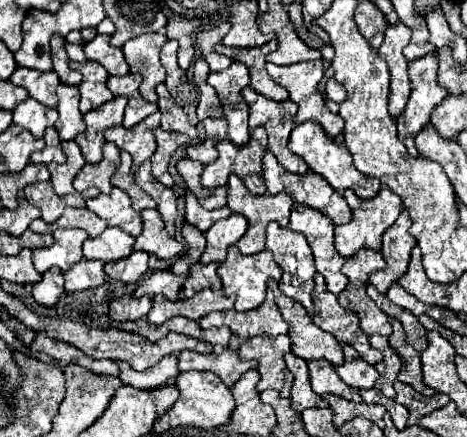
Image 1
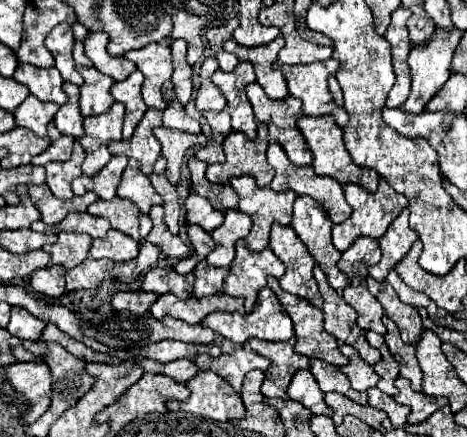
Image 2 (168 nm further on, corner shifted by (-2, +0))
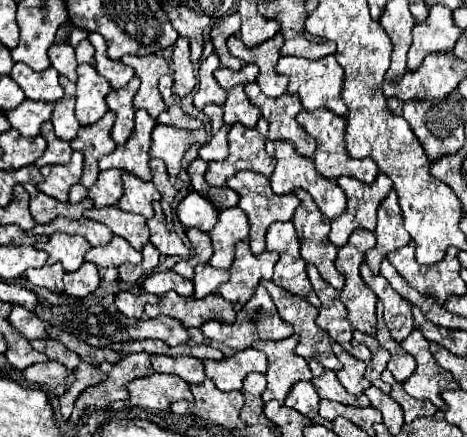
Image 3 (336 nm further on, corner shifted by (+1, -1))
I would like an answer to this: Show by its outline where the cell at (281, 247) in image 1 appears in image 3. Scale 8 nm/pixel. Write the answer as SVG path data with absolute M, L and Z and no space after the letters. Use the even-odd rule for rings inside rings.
M276 222L268 228L266 250L276 250L280 254L272 282L320 308L320 300L306 276L306 262L300 256L300 238L292 222Z

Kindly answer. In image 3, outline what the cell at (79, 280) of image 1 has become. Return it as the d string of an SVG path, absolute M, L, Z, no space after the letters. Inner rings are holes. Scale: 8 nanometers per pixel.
M84 262L84 266L80 266L76 272L64 274L66 294L74 296L74 298L84 298L84 296L92 294L98 288L98 284L100 284L98 268L88 262Z

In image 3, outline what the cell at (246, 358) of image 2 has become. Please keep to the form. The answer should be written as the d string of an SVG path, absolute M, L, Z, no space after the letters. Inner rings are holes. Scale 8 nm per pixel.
M246 348L242 352L236 352L230 358L224 358L220 362L206 360L206 376L220 388L220 390L242 390L242 380L250 372L266 372L268 360L266 354L254 348Z

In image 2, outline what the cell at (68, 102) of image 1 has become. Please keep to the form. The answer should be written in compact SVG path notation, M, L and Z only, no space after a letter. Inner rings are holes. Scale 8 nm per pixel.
M63 83L63 89L67 93L67 103L61 105L61 109L55 115L55 127L73 137L83 137L83 115L79 113L79 87L73 83Z

